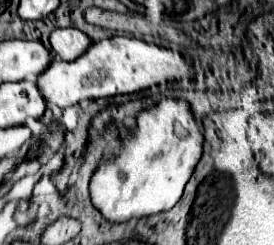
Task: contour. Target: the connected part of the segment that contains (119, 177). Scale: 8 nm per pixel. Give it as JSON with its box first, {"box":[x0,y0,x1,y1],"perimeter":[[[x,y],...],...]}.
{"box":[90,98,202,222],"perimeter":[[[162,98],[154,106],[142,110],[136,116],[136,128],[128,128],[130,138],[122,138],[122,148],[118,154],[104,158],[90,178],[90,198],[100,214],[110,222],[126,222],[132,218],[144,218],[170,210],[182,196],[182,190],[192,176],[192,170],[202,158],[202,126],[194,118],[192,108],[186,100],[180,98]]]}

